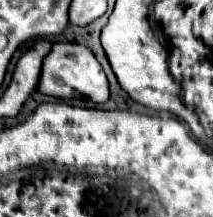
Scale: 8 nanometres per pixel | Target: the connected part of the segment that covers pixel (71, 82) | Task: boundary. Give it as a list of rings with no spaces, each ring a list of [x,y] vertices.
[[[58,42],[52,46],[50,54],[44,58],[42,66],[42,78],[40,88],[42,94],[62,98],[62,100],[74,100],[74,98],[86,98],[94,104],[104,104],[110,98],[108,80],[106,74],[96,60],[96,56],[82,44],[70,44],[70,42]]]

